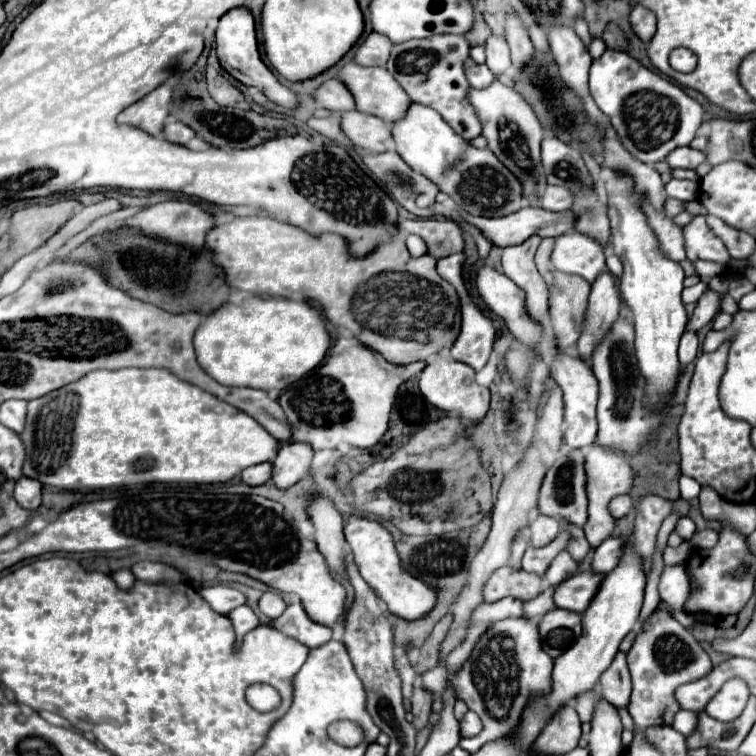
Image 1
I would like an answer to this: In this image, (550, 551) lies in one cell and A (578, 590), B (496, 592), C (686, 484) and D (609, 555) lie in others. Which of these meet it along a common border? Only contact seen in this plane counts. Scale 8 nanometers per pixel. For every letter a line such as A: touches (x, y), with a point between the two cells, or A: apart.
A: apart
B: touches (531, 572)
C: apart
D: apart

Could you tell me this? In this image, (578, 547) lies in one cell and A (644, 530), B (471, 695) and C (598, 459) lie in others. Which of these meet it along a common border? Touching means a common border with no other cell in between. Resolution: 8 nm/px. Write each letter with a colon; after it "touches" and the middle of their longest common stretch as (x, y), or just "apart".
A: apart
B: apart
C: touches (585, 537)

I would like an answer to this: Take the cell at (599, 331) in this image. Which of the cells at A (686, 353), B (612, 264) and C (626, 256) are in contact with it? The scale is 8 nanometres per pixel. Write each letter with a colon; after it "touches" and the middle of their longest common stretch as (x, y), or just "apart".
A: apart
B: touches (611, 273)
C: touches (620, 295)

